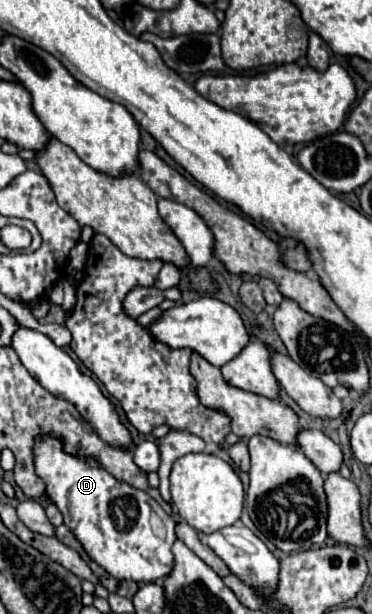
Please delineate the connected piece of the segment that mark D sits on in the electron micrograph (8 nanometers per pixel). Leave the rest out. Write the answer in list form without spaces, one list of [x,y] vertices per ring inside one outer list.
[[[39,437],[35,447],[35,469],[37,475],[47,483],[47,497],[63,513],[65,525],[75,533],[75,537],[85,547],[87,555],[101,565],[115,579],[153,583],[165,579],[173,571],[173,543],[175,543],[175,525],[169,515],[141,489],[135,489],[123,481],[117,481],[93,459],[81,459],[63,453],[63,445],[55,437]]]

